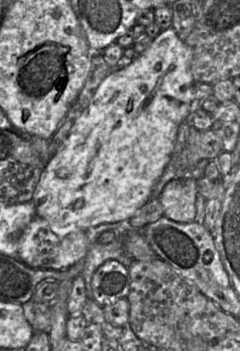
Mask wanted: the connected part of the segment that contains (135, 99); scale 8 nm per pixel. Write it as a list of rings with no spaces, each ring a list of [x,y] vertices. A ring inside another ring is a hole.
[[[170,27],[166,30],[162,30],[159,35],[153,39],[149,48],[142,54],[137,55],[129,64],[121,68],[114,68],[97,88],[88,107],[76,118],[62,146],[55,154],[50,156],[32,198],[36,216],[45,219],[57,234],[65,235],[73,231],[87,231],[100,224],[128,221],[151,199],[152,191],[171,159],[178,128],[181,123],[190,119],[194,109],[194,88],[196,83],[191,72],[191,60],[191,49],[185,41],[178,36],[177,32]]]

